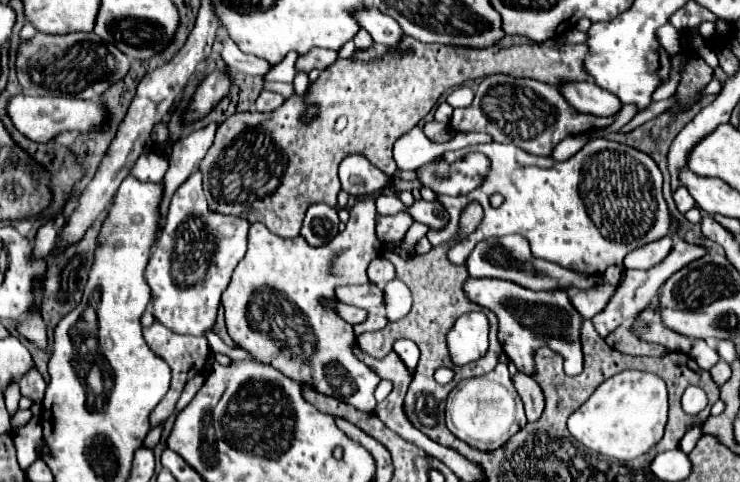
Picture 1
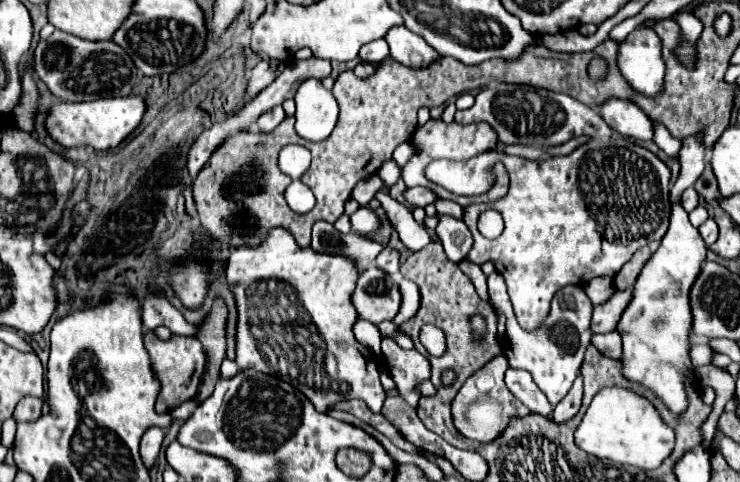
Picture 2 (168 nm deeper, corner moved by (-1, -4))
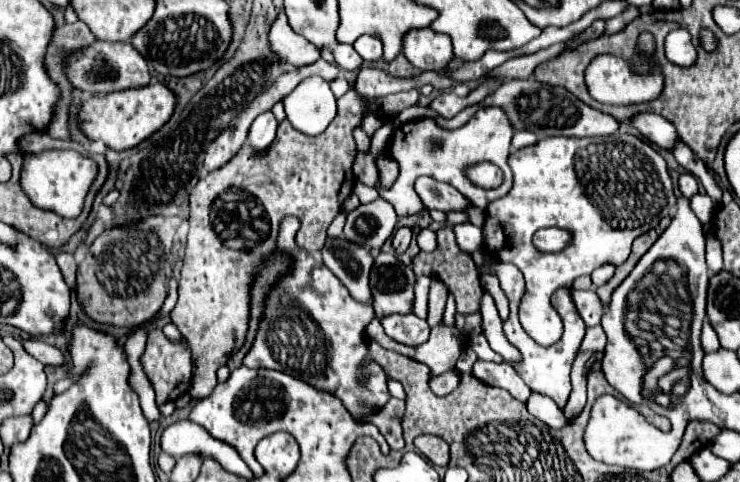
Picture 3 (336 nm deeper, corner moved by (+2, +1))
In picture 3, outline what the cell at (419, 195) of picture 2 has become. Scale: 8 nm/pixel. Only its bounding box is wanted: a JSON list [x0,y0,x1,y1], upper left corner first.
[415,176,471,212]

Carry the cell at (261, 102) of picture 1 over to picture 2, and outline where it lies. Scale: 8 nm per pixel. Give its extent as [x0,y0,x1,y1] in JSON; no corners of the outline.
[256,105,286,131]

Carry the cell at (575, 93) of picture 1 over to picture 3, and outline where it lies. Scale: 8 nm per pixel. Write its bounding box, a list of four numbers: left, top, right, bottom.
[631,112,681,150]

